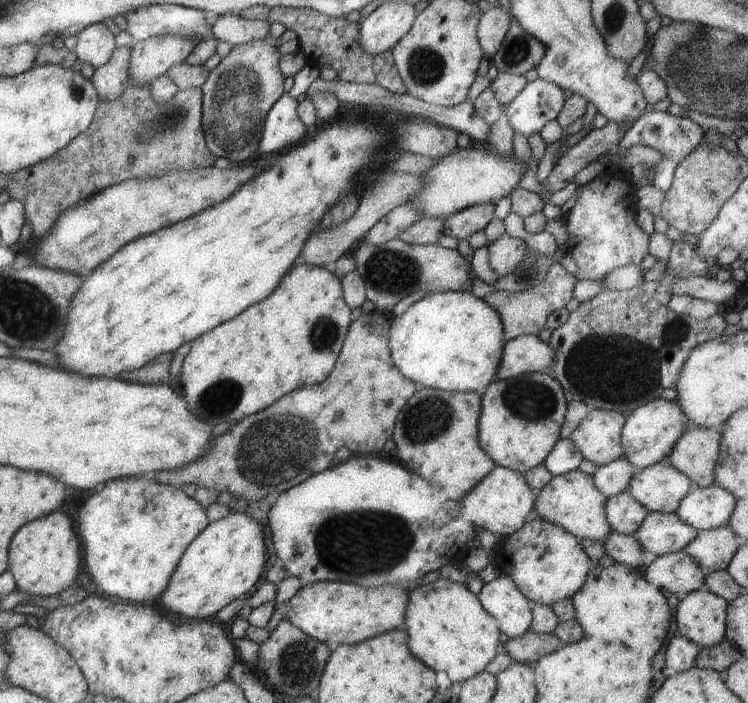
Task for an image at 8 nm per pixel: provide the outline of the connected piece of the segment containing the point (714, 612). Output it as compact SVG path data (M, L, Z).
M707 589L681 596L676 610L678 632L701 647L716 646L725 639L728 603Z

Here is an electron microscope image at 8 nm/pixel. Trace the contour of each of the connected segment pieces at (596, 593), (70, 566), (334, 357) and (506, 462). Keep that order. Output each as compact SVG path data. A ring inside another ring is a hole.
M616 561L607 567L595 564L582 588L572 596L574 620L578 621L585 634L592 638L622 642L628 648L638 650L642 656L652 658L662 646L672 622L667 597L664 590L648 582L637 568Z
M60 509L24 524L14 534L8 550L8 570L16 580L18 591L44 598L61 594L72 586L83 567L80 543L72 520Z
M305 263L292 266L292 268L282 276L282 280L280 280L280 284L276 286L276 290L270 292L270 296L266 296L264 300L256 302L254 306L250 306L248 310L244 310L244 312L238 314L236 318L232 318L232 320L220 324L218 328L206 332L204 336L200 336L200 338L196 338L194 342L192 342L192 349L188 356L184 358L184 363L182 364L180 379L178 379L175 384L181 393L184 394L190 412L194 412L196 416L200 416L200 420L204 420L204 422L208 422L208 424L212 424L212 426L214 426L214 424L220 424L220 422L238 422L238 420L242 420L244 416L250 416L250 414L254 414L254 412L260 412L260 410L268 408L270 404L274 404L276 400L279 400L280 396L288 395L288 392L324 382L330 375L330 372L336 367L336 362L338 361L345 339L347 338L351 323L351 309L344 300L340 278L318 265Z
M544 372L524 374L488 384L481 397L480 447L501 467L521 472L543 464L560 440L567 406L562 386Z

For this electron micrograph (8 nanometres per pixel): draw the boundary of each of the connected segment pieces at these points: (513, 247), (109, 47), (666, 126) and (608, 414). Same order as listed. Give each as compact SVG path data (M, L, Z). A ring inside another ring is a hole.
M504 234L486 245L490 252L490 267L497 272L500 277L514 272L518 264L522 264L524 258L528 258L529 247L524 240L512 238Z
M102 22L90 24L76 38L76 57L83 63L92 64L94 69L103 66L112 58L116 48L115 36L112 30Z
M651 107L647 112L644 112L634 124L632 124L629 132L626 132L626 137L620 140L620 144L616 146L616 152L621 147L626 149L631 148L633 145L645 145L654 150L658 150L660 154L664 154L664 157L668 159L668 163L655 166L656 178L654 178L654 186L666 193L672 187L674 181L674 170L676 166L696 150L696 146L702 142L704 138L703 129L696 124L695 121L690 120L688 117L672 116L668 112L658 112Z
M592 409L568 439L576 444L585 460L599 467L623 457L624 424L626 416L620 412Z

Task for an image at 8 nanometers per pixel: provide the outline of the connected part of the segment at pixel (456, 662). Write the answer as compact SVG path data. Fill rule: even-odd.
M442 576L409 592L404 628L408 633L408 646L412 654L432 670L446 672L452 683L464 682L484 671L490 660L500 651L502 643L499 622L484 610L477 594L472 593L466 584Z

